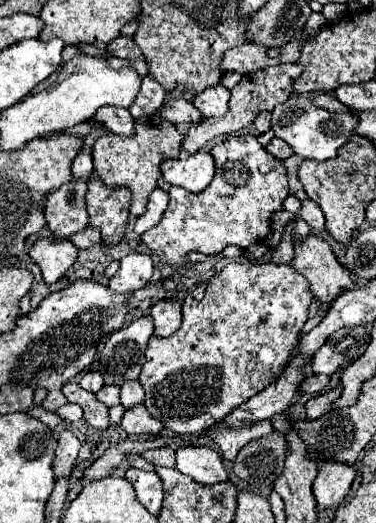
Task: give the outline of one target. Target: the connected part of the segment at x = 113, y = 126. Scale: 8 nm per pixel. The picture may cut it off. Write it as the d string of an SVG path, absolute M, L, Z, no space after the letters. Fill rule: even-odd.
M103 107L95 117L97 117L97 119L103 119L103 121L109 119L109 131L111 131L111 133L133 135L135 117L133 117L129 111L125 111L125 109L117 109L117 107L113 107L113 109L115 109L115 115L113 115L113 111L107 113L107 107ZM125 115L127 115L127 117L125 117ZM125 121L127 121L127 125L125 125Z

